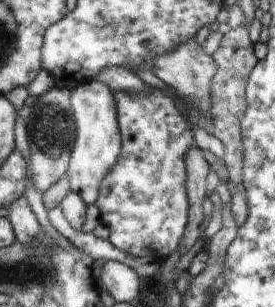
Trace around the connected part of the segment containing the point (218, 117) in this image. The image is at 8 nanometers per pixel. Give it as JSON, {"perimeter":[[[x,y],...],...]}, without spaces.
{"perimeter":[[[236,27],[224,34],[218,49],[211,55],[216,61],[216,75],[212,78],[210,85],[210,113],[214,123],[214,137],[222,141],[225,153],[223,162],[228,169],[228,181],[232,187],[242,181],[243,145],[242,134],[240,133],[242,117],[246,113],[246,82],[252,69],[256,67],[258,60],[254,55],[254,44],[248,37],[248,27]]]}

